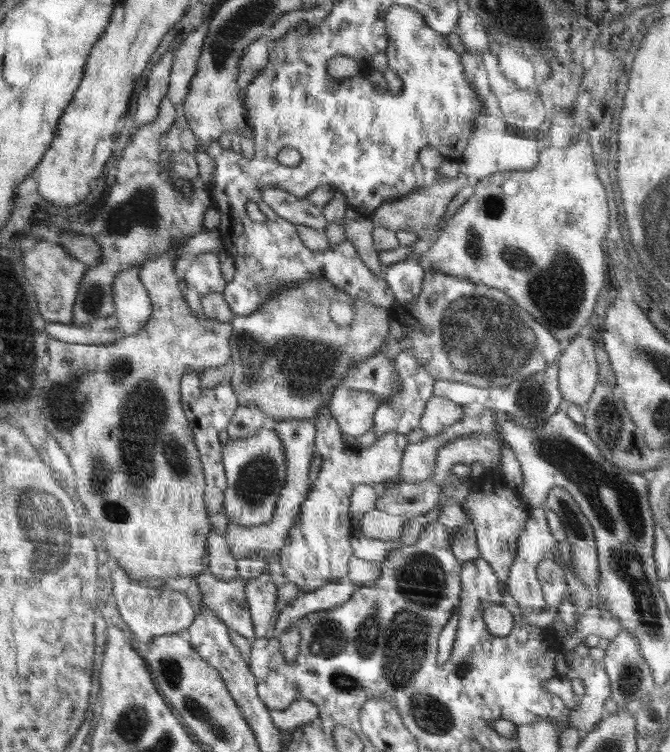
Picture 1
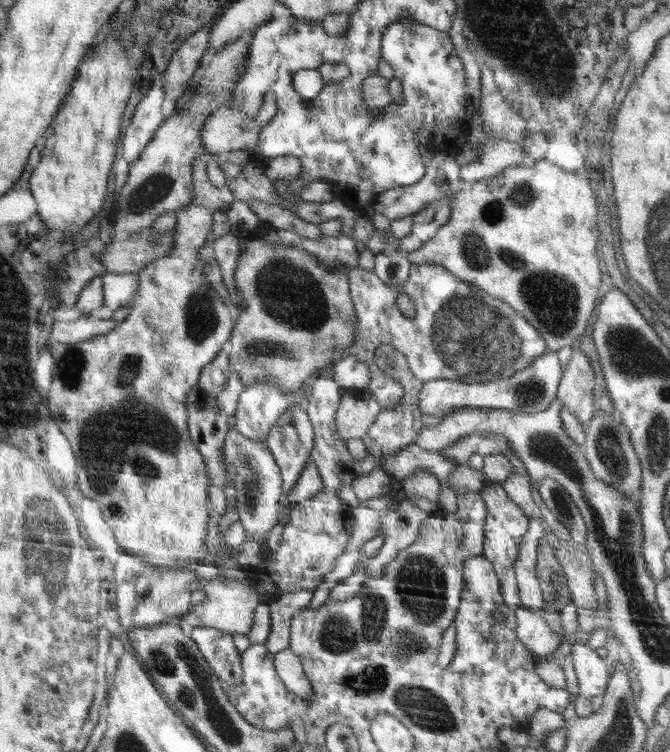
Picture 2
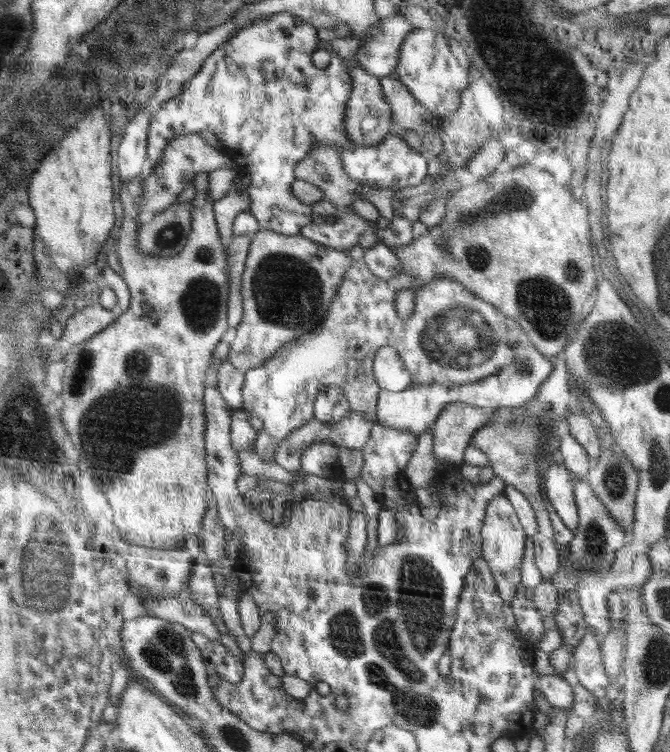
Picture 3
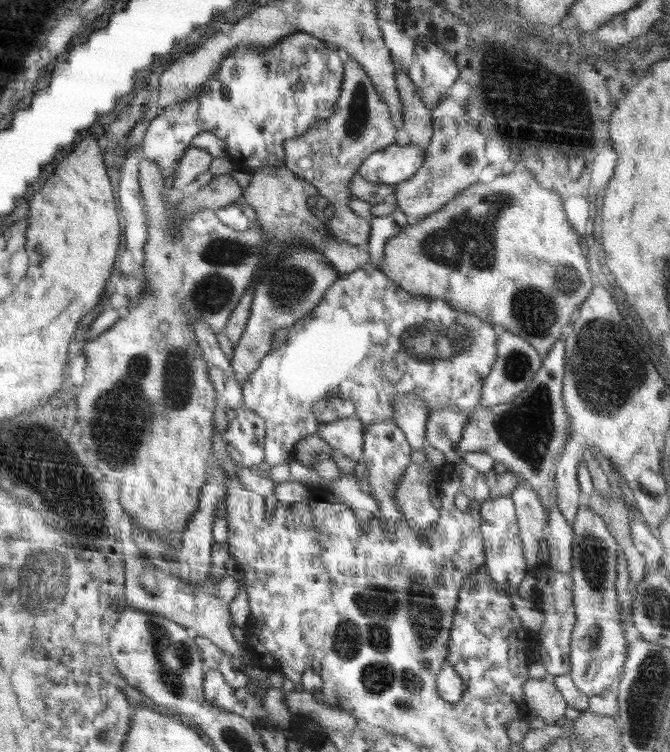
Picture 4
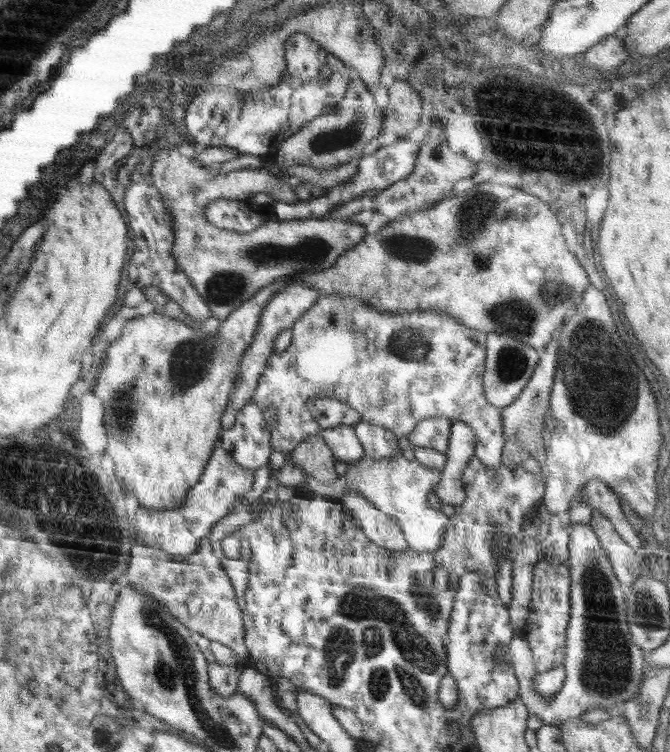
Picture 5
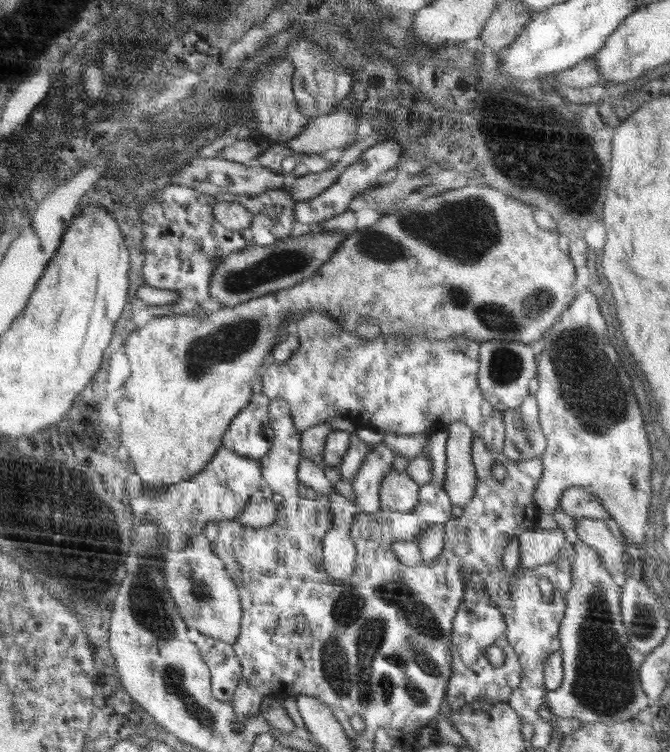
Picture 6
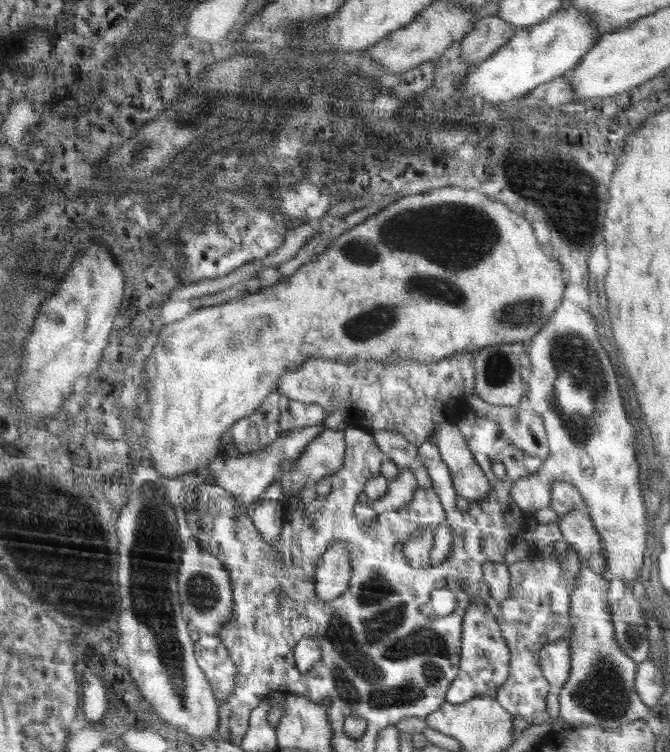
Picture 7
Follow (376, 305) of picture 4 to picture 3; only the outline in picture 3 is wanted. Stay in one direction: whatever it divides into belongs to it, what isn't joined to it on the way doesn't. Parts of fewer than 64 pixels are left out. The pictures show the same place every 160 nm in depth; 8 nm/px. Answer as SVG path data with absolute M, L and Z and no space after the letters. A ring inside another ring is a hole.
M362 259L360 261L353 261L347 269L346 274L343 276L342 284L339 284L337 294L335 294L333 296L333 300L331 300L329 311L326 313L323 323L320 326L314 328L313 331L309 332L308 335L299 336L288 346L281 348L277 354L269 357L269 359L261 367L253 368L245 372L245 380L243 382L243 389L241 392L243 396L243 405L241 408L262 420L262 428L257 430L255 448L263 459L271 461L274 458L274 453L277 451L280 442L282 442L282 440L284 440L284 438L286 438L286 436L288 436L292 430L302 426L314 417L314 399L316 398L317 392L322 387L328 385L336 385L340 387L343 390L347 401L349 402L351 410L359 412L360 414L363 414L363 416L367 416L372 422L376 424L377 400L381 388L375 381L376 378L374 377L373 372L373 360L376 352L378 352L386 345L394 347L399 352L405 367L408 369L411 381L414 382L414 384L427 385L438 383L445 384L447 387L453 387L456 385L465 385L482 380L483 378L494 374L495 372L498 372L503 366L512 364L515 361L515 346L519 343L519 340L521 340L523 336L526 336L526 334L515 320L510 320L507 316L504 316L494 305L479 299L476 295L472 294L469 290L466 290L462 284L456 282L454 279L442 277L431 280L426 284L415 286L413 283L413 276L410 273L400 273L398 276L395 276L390 280L382 280L378 278L373 272L370 272L367 264ZM410 289L414 291L415 296L414 313L412 313L410 319L400 319L394 307L396 292L398 292L398 290Z

